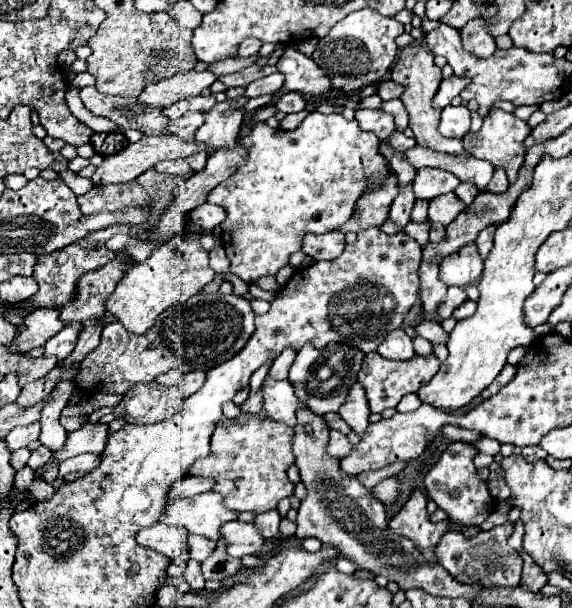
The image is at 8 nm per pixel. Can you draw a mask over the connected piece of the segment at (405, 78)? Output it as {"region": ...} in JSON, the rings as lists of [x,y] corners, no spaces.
{"region":[[[412,43],[408,47],[404,47],[400,51],[398,61],[394,63],[392,71],[390,71],[390,79],[398,81],[406,87],[402,101],[406,105],[406,111],[410,113],[410,129],[414,131],[414,137],[418,141],[418,145],[428,147],[432,151],[438,153],[446,153],[446,155],[468,155],[462,147],[462,139],[446,139],[438,133],[438,123],[440,123],[440,109],[434,109],[430,105],[430,99],[434,97],[434,91],[438,91],[438,85],[442,81],[442,73],[440,67],[434,65],[434,55],[422,45],[422,43]]]}

